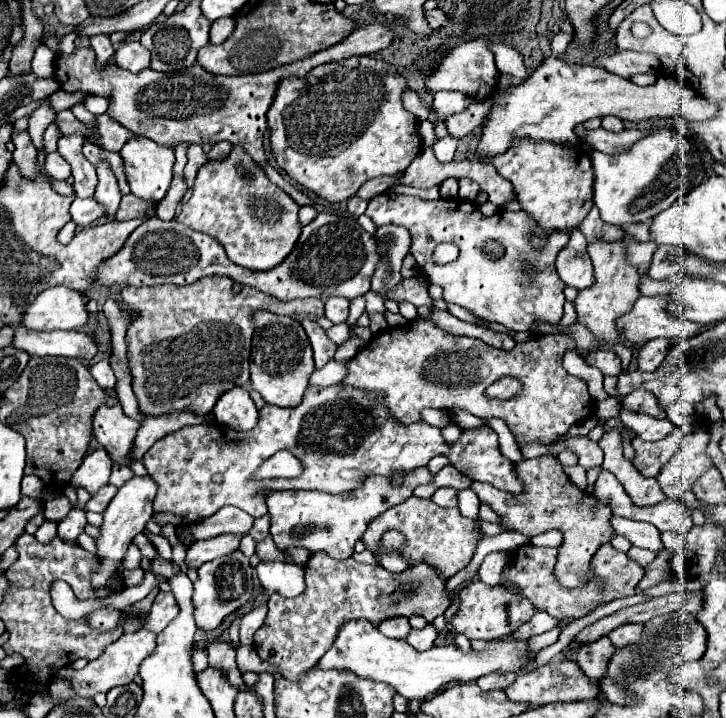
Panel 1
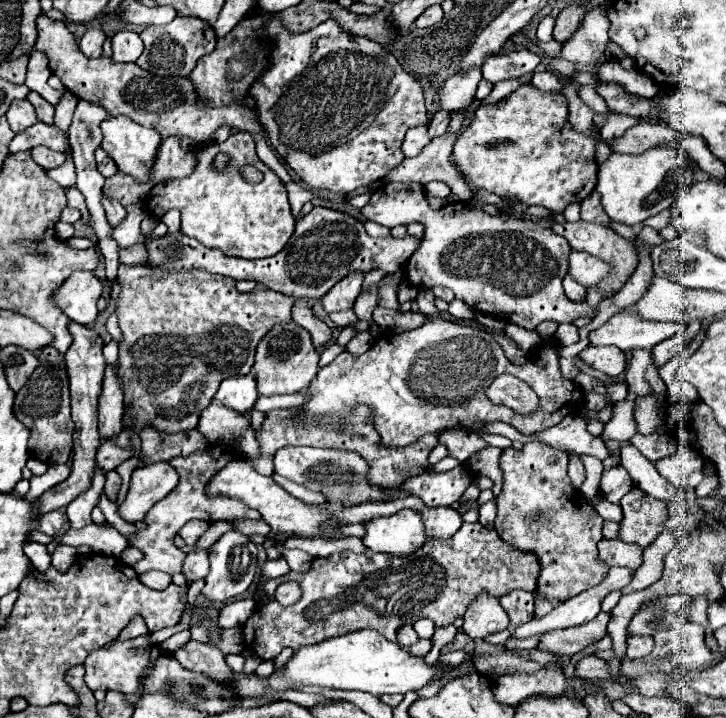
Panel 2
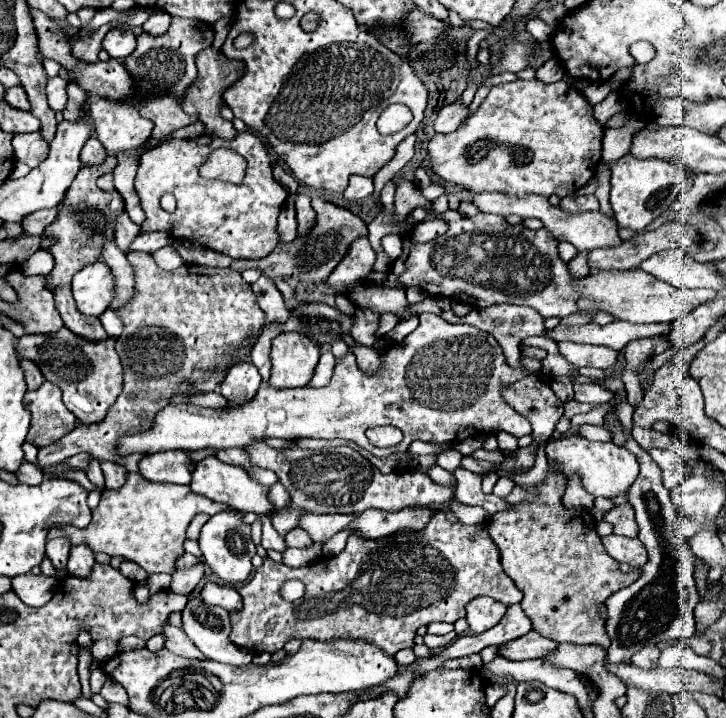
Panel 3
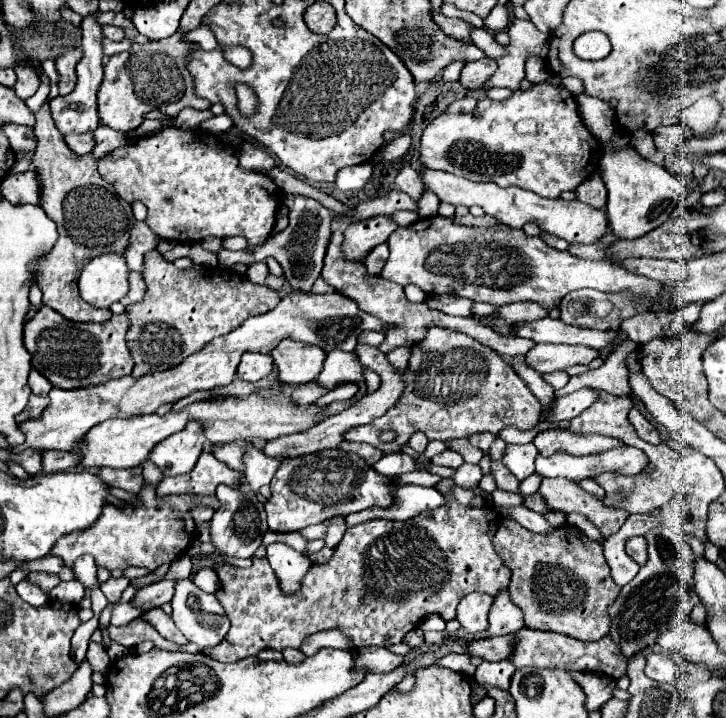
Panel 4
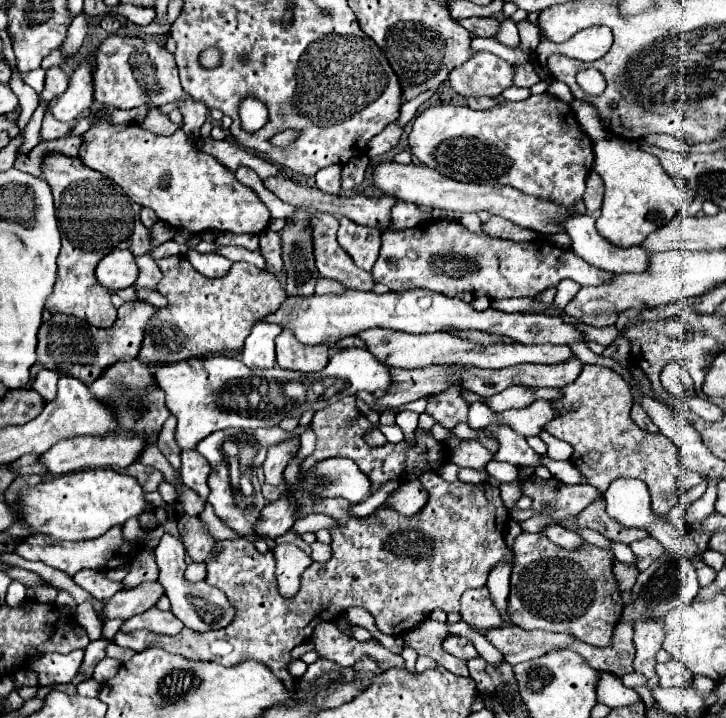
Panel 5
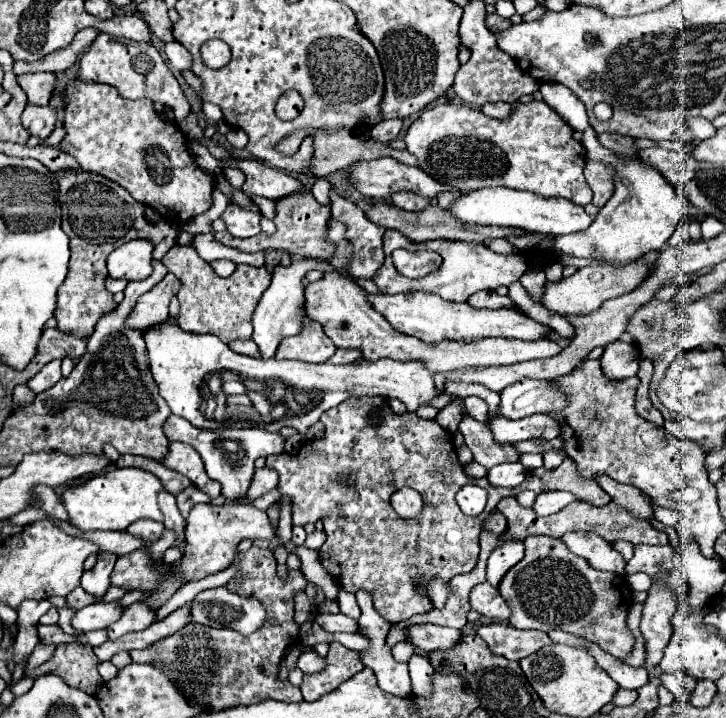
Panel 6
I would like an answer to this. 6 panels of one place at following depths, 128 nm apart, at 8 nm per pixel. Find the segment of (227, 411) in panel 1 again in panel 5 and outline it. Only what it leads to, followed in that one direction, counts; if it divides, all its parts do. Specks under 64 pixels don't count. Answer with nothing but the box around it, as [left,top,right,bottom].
[242,322,282,368]

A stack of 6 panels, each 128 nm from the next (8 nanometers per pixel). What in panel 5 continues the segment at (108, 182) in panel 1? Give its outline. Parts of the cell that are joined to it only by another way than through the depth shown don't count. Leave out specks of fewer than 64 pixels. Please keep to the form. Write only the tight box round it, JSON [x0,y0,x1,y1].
[136,222,174,288]

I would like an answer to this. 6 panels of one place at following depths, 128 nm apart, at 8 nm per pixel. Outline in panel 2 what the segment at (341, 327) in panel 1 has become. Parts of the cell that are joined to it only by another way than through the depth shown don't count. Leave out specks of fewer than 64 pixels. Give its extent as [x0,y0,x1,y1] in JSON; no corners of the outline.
[330,310,356,330]

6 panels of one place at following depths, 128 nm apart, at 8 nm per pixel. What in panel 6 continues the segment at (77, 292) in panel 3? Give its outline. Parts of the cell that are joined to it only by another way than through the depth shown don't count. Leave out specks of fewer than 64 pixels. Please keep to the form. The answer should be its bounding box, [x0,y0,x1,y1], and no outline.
[106,240,152,280]

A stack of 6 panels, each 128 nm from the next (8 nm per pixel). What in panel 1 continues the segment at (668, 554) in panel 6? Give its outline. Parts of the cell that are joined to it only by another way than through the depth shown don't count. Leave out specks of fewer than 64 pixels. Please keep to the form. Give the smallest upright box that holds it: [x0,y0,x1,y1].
[502,544,644,620]

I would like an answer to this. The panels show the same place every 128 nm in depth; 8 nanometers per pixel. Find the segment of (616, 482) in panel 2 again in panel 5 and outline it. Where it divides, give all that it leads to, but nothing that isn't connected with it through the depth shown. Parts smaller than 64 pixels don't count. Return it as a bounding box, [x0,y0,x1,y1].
[488,426,542,466]

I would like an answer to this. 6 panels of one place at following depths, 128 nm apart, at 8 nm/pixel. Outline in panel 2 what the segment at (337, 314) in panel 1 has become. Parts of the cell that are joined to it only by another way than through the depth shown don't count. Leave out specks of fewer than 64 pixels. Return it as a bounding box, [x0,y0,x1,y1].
[322,274,364,314]

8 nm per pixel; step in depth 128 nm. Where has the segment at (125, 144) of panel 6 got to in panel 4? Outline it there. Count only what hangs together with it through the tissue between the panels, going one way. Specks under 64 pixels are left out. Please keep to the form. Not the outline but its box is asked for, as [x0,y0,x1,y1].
[98,128,282,250]

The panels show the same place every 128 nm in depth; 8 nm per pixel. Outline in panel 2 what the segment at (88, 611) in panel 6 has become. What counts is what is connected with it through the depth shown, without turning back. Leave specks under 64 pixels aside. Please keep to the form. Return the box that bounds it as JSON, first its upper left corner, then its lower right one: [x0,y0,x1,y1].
[184,548,208,582]

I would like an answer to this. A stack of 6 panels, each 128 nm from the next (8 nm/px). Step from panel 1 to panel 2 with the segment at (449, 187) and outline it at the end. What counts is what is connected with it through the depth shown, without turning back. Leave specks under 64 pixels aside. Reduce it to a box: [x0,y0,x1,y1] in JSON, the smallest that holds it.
[426,182,450,198]

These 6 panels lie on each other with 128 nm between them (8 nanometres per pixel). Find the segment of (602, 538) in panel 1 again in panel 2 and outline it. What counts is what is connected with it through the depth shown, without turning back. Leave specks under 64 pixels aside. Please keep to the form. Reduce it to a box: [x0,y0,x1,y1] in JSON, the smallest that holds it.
[494,442,608,600]

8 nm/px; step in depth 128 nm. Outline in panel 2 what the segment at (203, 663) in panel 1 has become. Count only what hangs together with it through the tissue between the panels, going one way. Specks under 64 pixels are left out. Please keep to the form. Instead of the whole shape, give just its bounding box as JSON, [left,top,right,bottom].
[160,630,191,654]

